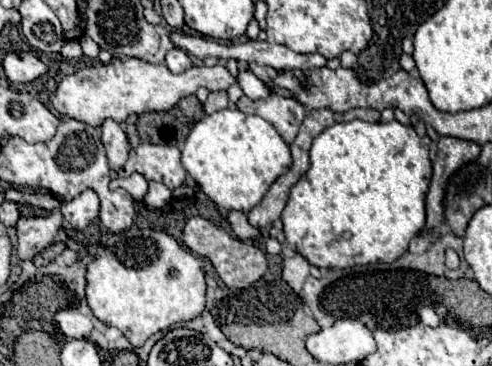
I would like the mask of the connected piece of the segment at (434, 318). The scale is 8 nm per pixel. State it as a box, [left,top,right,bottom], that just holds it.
[417,306,446,327]

